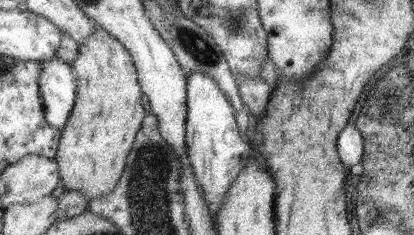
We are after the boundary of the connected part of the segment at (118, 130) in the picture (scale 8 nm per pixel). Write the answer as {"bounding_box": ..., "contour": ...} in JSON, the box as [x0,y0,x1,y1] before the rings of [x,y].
{"bounding_box":[54,28,145,199],"contour":[[[98,28],[79,43],[79,55],[70,65],[76,75],[78,85],[73,110],[62,127],[62,139],[58,143],[58,153],[54,157],[58,163],[65,191],[80,191],[87,199],[95,199],[112,193],[123,175],[127,156],[136,141],[136,133],[145,121],[145,107],[141,105],[141,81],[137,81],[134,58],[126,47],[107,31]]]}

